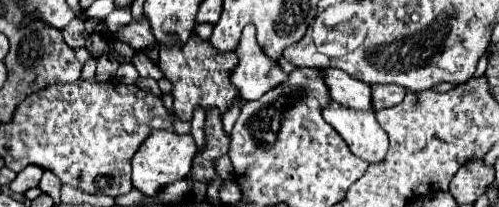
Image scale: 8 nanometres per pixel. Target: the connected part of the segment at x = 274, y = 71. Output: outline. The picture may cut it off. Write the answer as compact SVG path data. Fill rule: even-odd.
M253 25L243 29L235 53L239 63L231 75L231 81L239 89L243 101L257 101L257 97L263 97L269 89L285 83L287 73L283 73L275 61L261 53Z

